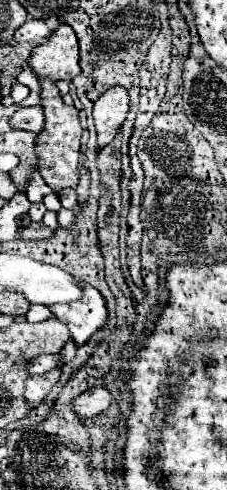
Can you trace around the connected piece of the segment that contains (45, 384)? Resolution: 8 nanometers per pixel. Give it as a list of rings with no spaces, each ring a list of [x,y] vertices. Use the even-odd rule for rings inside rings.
[[[52,369],[52,371],[44,373],[44,375],[34,375],[34,377],[30,377],[30,381],[26,381],[26,393],[24,393],[26,401],[28,401],[28,403],[34,403],[34,405],[42,403],[42,401],[46,399],[46,395],[48,395],[48,393],[54,389],[54,385],[58,383],[60,375],[62,375],[62,369]]]

